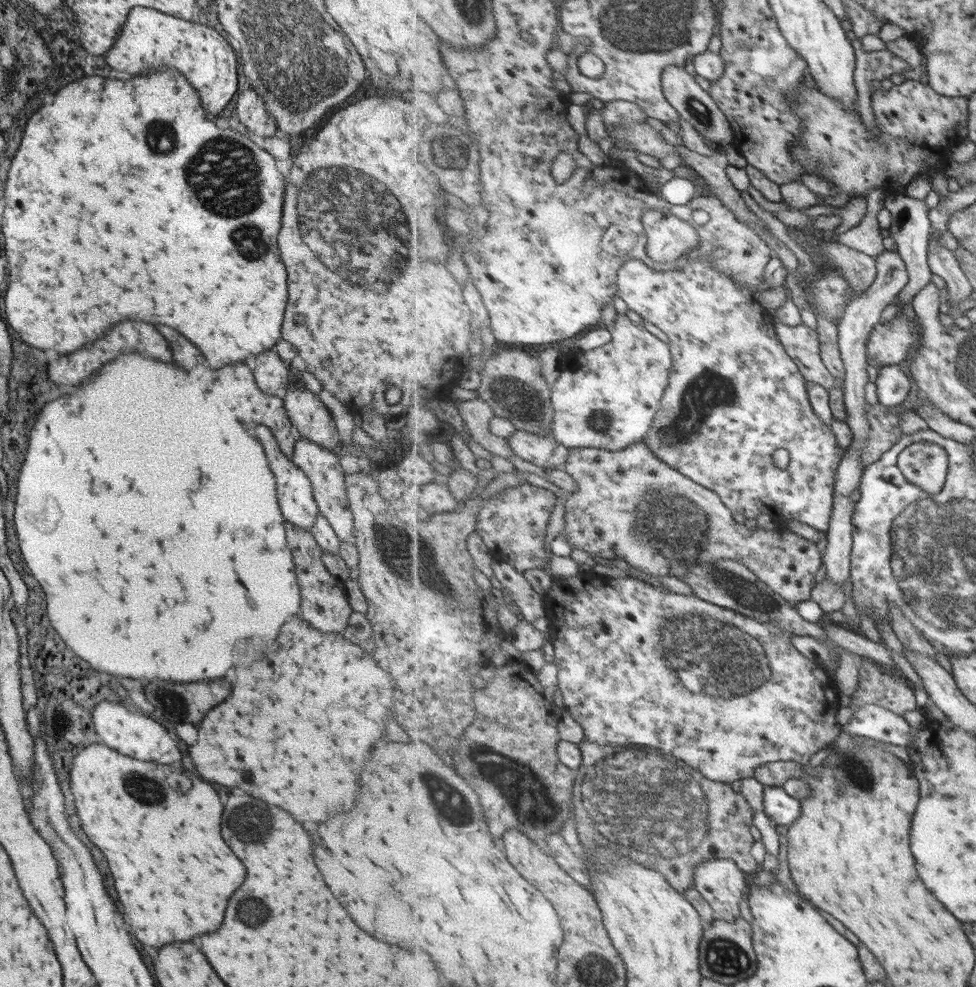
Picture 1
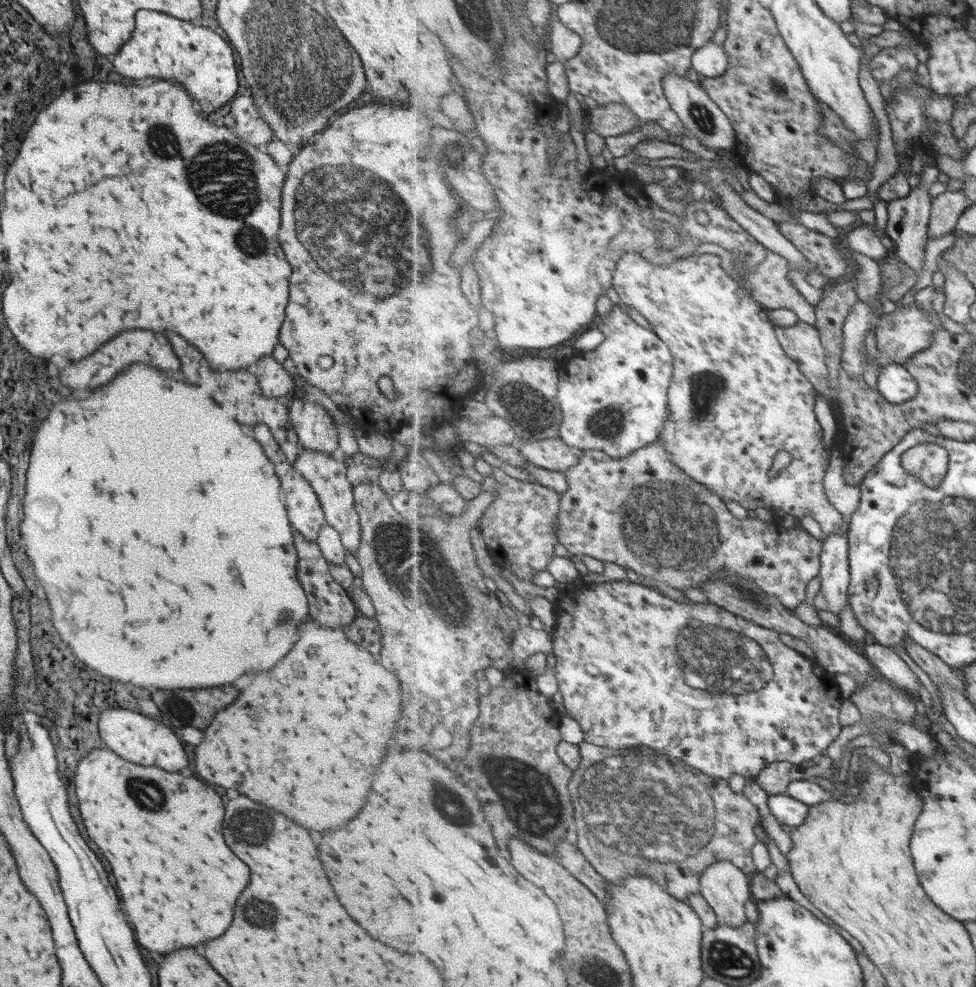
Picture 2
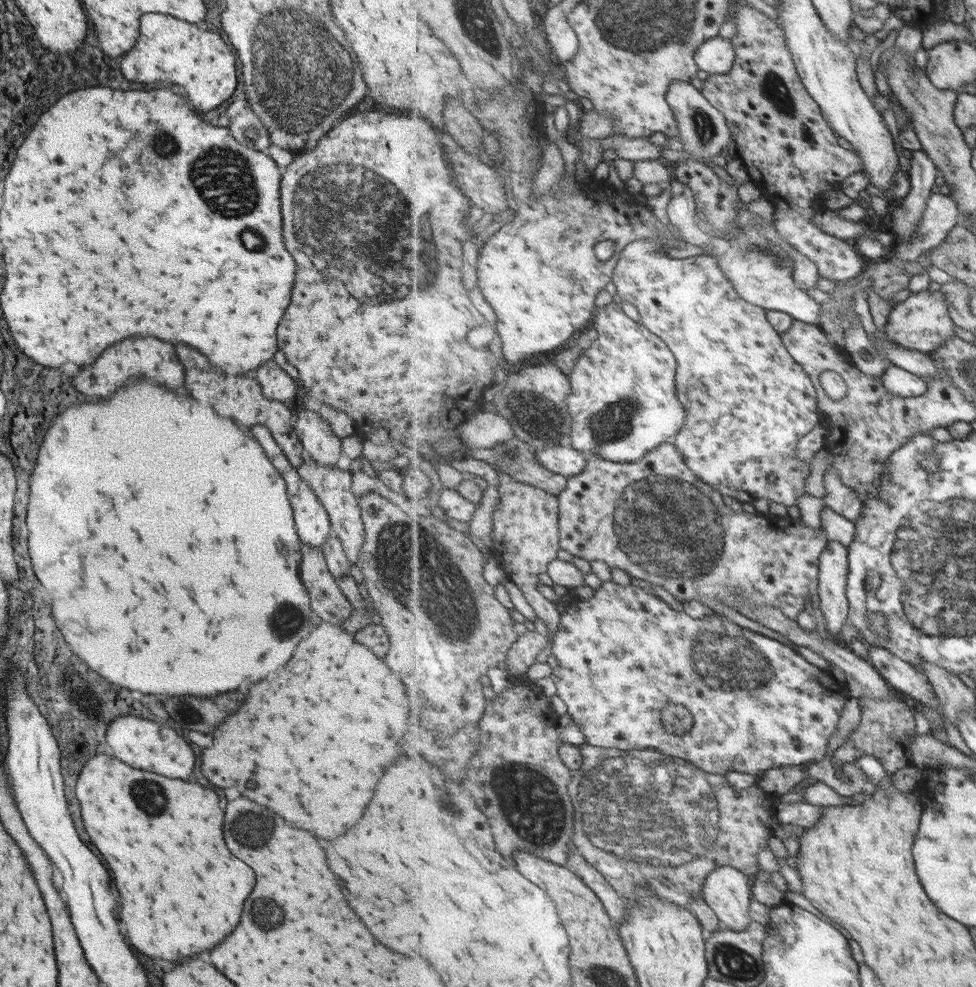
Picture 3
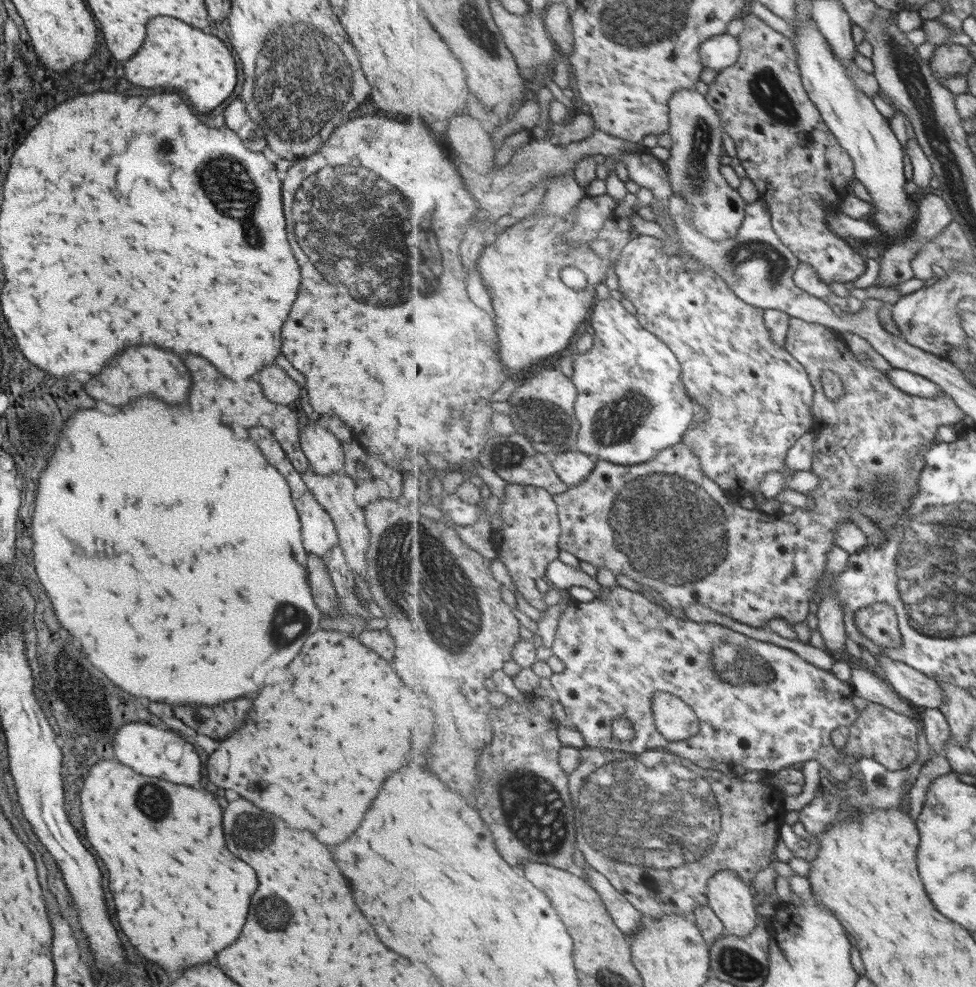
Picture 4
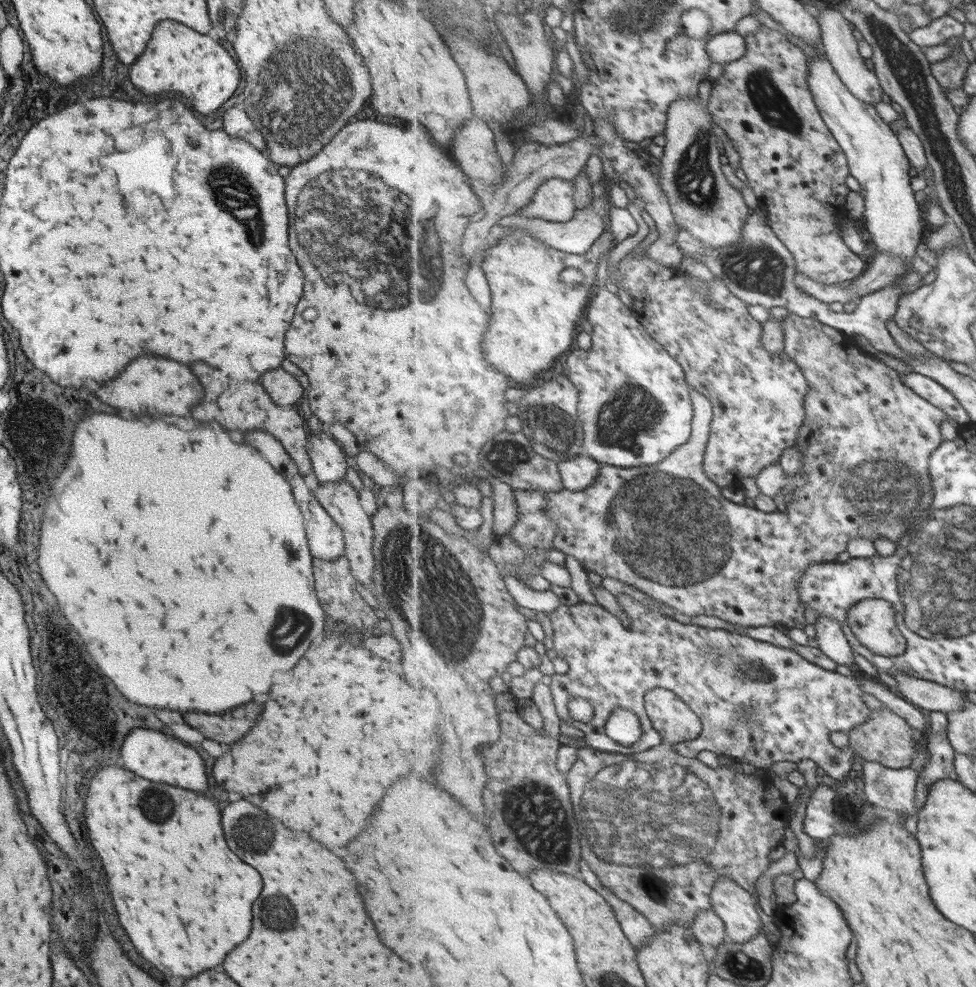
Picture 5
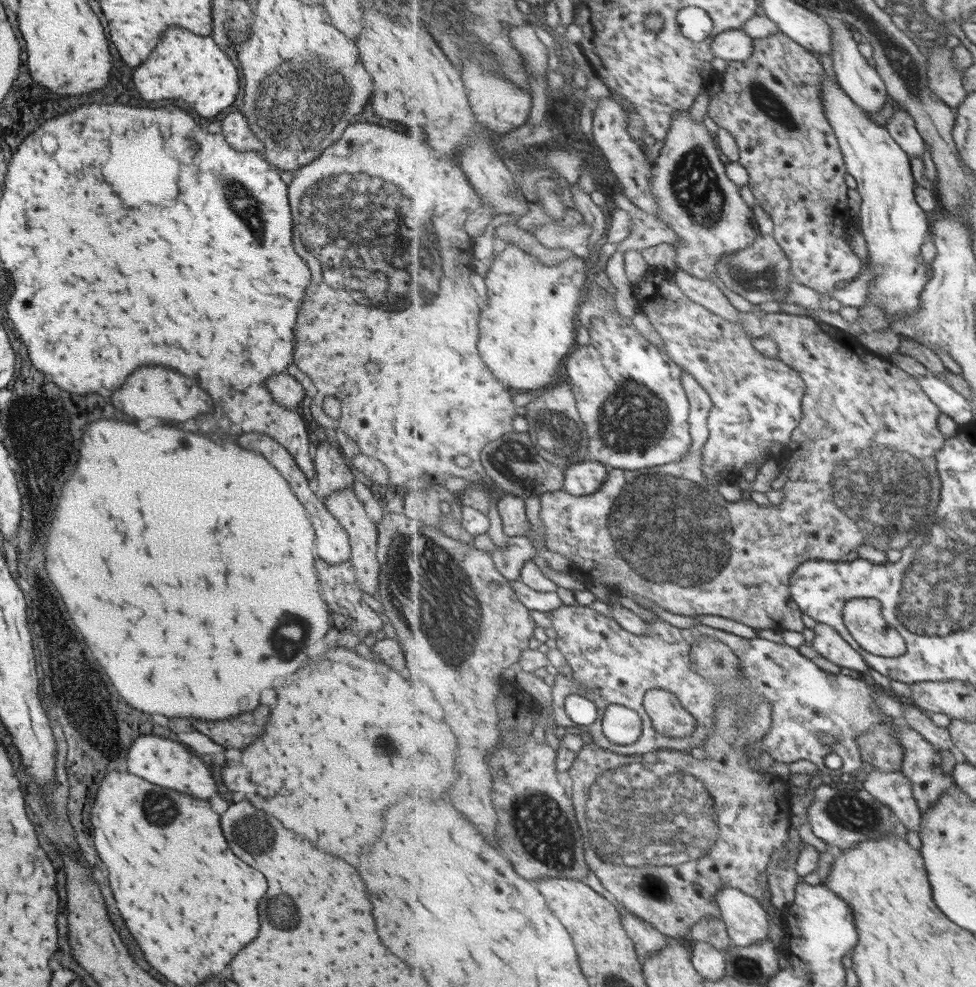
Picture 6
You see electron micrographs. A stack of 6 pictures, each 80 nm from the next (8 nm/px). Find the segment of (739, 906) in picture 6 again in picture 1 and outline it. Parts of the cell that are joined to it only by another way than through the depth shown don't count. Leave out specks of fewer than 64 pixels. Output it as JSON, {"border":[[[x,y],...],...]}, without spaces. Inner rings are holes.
{"border":[[[713,859],[696,866],[694,886],[710,902],[717,917],[727,922],[741,916],[739,902],[750,893],[741,869],[733,859]]]}

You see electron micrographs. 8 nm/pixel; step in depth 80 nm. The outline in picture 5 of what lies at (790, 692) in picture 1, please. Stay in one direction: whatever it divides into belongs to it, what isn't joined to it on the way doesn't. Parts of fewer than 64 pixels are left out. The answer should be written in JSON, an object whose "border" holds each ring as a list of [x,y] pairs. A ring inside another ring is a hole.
{"border":[[[619,593],[617,596],[620,606],[622,606],[622,610],[624,613],[631,619],[630,627],[624,625],[624,622],[617,615],[614,615],[610,610],[607,610],[605,606],[601,606],[599,602],[594,604],[579,602],[573,606],[562,606],[560,609],[555,611],[554,613],[547,614],[549,618],[551,618],[551,629],[553,630],[553,649],[557,652],[558,656],[568,664],[568,671],[564,674],[554,673],[551,676],[550,688],[552,689],[552,694],[554,698],[554,702],[556,704],[557,712],[559,714],[559,718],[561,721],[565,721],[570,726],[575,726],[575,728],[581,730],[584,733],[584,737],[586,739],[587,745],[601,750],[607,751],[611,754],[621,754],[621,756],[630,756],[632,754],[637,754],[640,752],[645,752],[646,750],[651,750],[654,746],[659,746],[659,744],[663,743],[662,736],[660,732],[657,732],[652,725],[651,718],[648,716],[648,712],[646,711],[646,702],[645,695],[647,692],[657,689],[657,688],[665,688],[666,690],[671,690],[675,692],[685,703],[687,703],[691,710],[699,716],[699,719],[703,723],[702,733],[693,741],[684,743],[683,746],[673,746],[674,751],[682,756],[687,758],[697,758],[699,756],[699,752],[710,751],[711,753],[715,753],[717,756],[725,755],[731,756],[735,758],[735,760],[744,760],[745,762],[752,764],[756,768],[771,768],[773,764],[777,764],[777,762],[801,762],[801,760],[812,760],[817,763],[819,768],[819,772],[830,775],[833,779],[844,780],[847,779],[847,774],[851,772],[852,768],[857,768],[854,763],[855,751],[851,746],[847,746],[846,748],[837,748],[833,742],[831,742],[831,732],[850,732],[851,730],[855,730],[857,726],[863,726],[866,722],[869,722],[869,718],[871,718],[871,714],[873,711],[869,710],[863,702],[863,698],[861,698],[861,694],[863,694],[863,687],[861,687],[861,683],[857,684],[857,680],[855,680],[854,676],[841,676],[836,671],[825,670],[825,668],[821,668],[821,666],[817,666],[817,664],[813,664],[809,662],[809,660],[805,660],[801,654],[797,654],[795,650],[789,648],[781,648],[770,644],[769,642],[762,642],[753,638],[750,638],[747,635],[736,634],[733,632],[728,632],[727,630],[721,628],[706,628],[703,626],[697,626],[695,624],[682,624],[671,617],[665,617],[659,610],[655,610],[655,608],[649,608],[649,606],[645,606],[643,602],[638,602],[633,598],[629,597],[629,594]],[[573,697],[583,697],[591,703],[593,709],[595,709],[595,716],[593,716],[593,720],[586,722],[577,722],[571,716],[571,712],[569,712],[569,701],[573,699]],[[615,709],[627,709],[635,712],[637,717],[639,717],[642,722],[643,734],[642,737],[632,746],[622,746],[618,742],[615,742],[606,731],[606,724],[609,718],[611,718],[611,714]],[[750,715],[753,720],[752,721],[744,721],[743,717],[747,717]]]}

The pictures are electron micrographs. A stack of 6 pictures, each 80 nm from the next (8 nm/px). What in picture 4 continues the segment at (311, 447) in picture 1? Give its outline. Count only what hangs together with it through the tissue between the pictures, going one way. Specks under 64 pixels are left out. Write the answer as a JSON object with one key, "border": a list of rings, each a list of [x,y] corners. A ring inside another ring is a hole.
{"border":[[[311,466],[300,473],[302,481],[306,487],[310,489],[310,493],[314,496],[316,502],[321,505],[325,512],[330,516],[335,532],[338,538],[338,547],[344,556],[347,566],[352,570],[353,574],[361,576],[364,580],[364,572],[366,571],[366,548],[368,547],[368,530],[364,521],[363,509],[353,501],[353,480],[342,471],[331,475],[318,475]]]}

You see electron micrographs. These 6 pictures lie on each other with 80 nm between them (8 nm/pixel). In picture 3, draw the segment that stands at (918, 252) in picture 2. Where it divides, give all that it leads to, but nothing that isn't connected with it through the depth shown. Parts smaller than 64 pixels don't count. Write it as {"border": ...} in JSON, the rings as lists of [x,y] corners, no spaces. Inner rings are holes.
{"border":[[[915,150],[909,169],[911,192],[901,199],[892,211],[891,234],[902,243],[913,241],[917,235],[919,221],[923,219],[927,201],[931,198],[931,190],[938,180],[937,165],[921,150]]]}

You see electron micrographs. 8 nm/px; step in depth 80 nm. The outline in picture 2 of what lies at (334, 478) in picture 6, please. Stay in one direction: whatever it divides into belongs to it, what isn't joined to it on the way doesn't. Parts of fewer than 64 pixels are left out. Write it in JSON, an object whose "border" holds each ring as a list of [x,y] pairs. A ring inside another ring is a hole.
{"border":[[[293,398],[288,408],[288,419],[303,449],[330,456],[338,447],[336,425],[321,405]]]}

